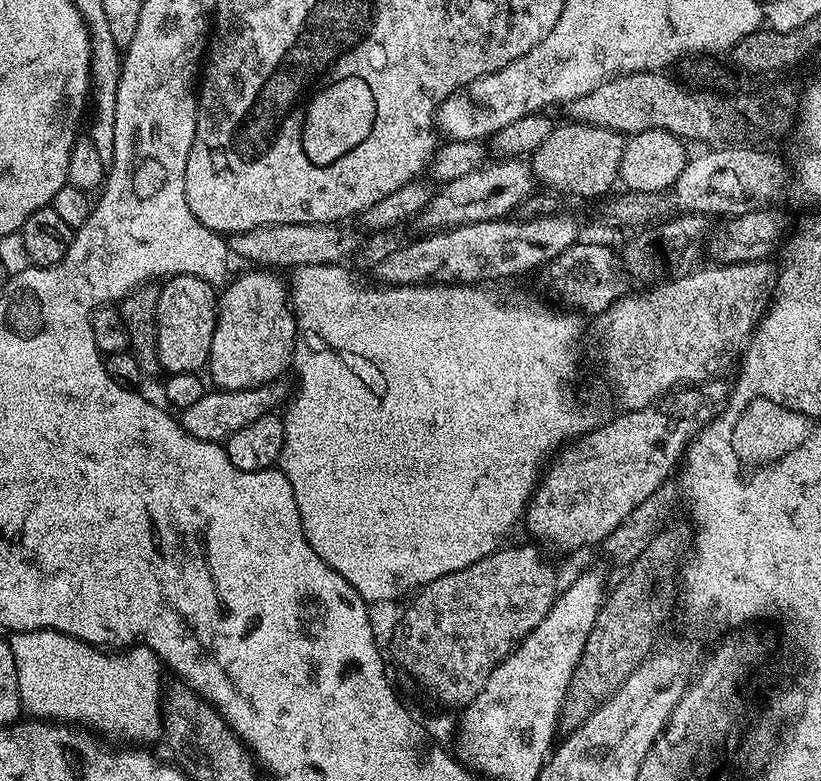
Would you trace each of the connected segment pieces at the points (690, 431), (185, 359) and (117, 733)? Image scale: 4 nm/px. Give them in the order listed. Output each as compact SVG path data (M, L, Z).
M680 390L671 397L672 401L664 398L647 408L639 408L633 412L621 411L621 416L606 421L601 428L593 427L584 435L565 444L551 457L528 507L524 510L523 523L528 524L528 532L533 536L529 537L541 545L549 544L560 552L576 552L579 548L590 547L591 544L600 546L636 506L641 505L663 484L669 483L671 476L668 475L671 472L673 475L681 463L688 443L712 419L713 409L708 409L707 402L696 392L699 391Z
M170 276L158 298L158 358L165 373L200 372L208 363L210 342L216 329L218 292L197 276Z
M49 628L13 632L10 643L18 670L20 706L29 717L57 724L83 726L109 741L123 742L128 746L148 746L151 740L161 739L164 730L162 684L160 688L162 661L151 648L129 646L123 650L105 650Z

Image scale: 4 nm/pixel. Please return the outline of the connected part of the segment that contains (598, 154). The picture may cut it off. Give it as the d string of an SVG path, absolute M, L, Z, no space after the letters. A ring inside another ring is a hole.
M575 122L557 123L550 138L538 146L530 157L532 175L545 184L545 189L553 193L569 192L572 196L581 196L592 200L595 196L604 198L613 191L612 183L617 183L622 162L622 150L625 137L609 128L599 128L593 124Z

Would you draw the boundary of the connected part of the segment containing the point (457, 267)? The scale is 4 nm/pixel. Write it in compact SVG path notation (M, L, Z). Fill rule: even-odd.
M564 210L553 215L516 219L474 222L424 234L421 240L382 257L376 264L375 279L384 286L431 283L480 286L492 282L488 280L508 280L535 268L535 272L543 269L558 254L575 244L580 236L575 218L567 216Z

